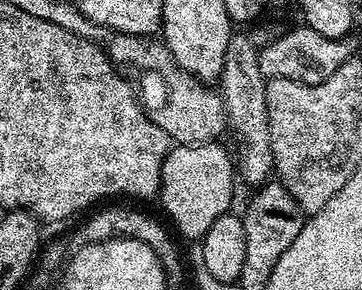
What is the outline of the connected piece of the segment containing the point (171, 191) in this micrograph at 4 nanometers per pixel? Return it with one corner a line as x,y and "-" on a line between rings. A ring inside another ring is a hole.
218,140
207,141
202,145
176,144
167,154
158,196
163,197
163,209
168,217
166,220
173,229
175,224
176,234
179,232
183,237
201,239
209,227
213,227
213,222
221,219
221,215
232,208
235,181
237,185
237,165
232,154
230,157
226,147
221,144

